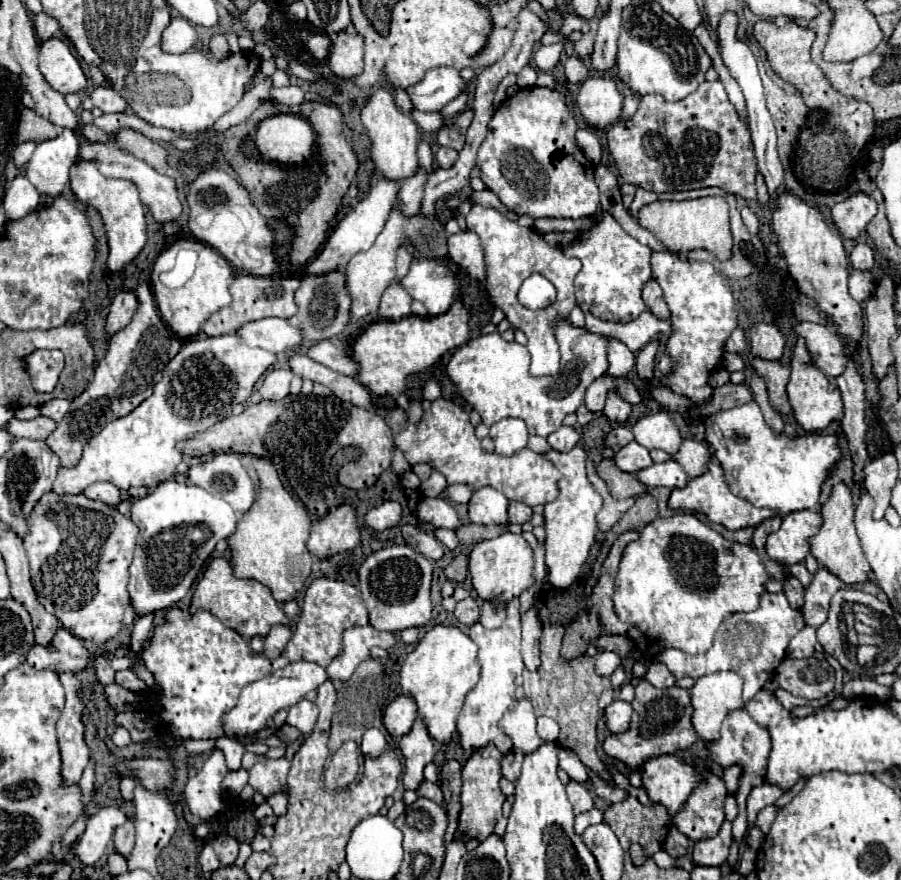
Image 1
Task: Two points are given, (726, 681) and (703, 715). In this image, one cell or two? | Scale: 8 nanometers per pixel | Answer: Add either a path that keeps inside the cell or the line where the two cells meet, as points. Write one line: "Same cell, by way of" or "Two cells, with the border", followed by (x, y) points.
Same cell, by way of (717, 696)

